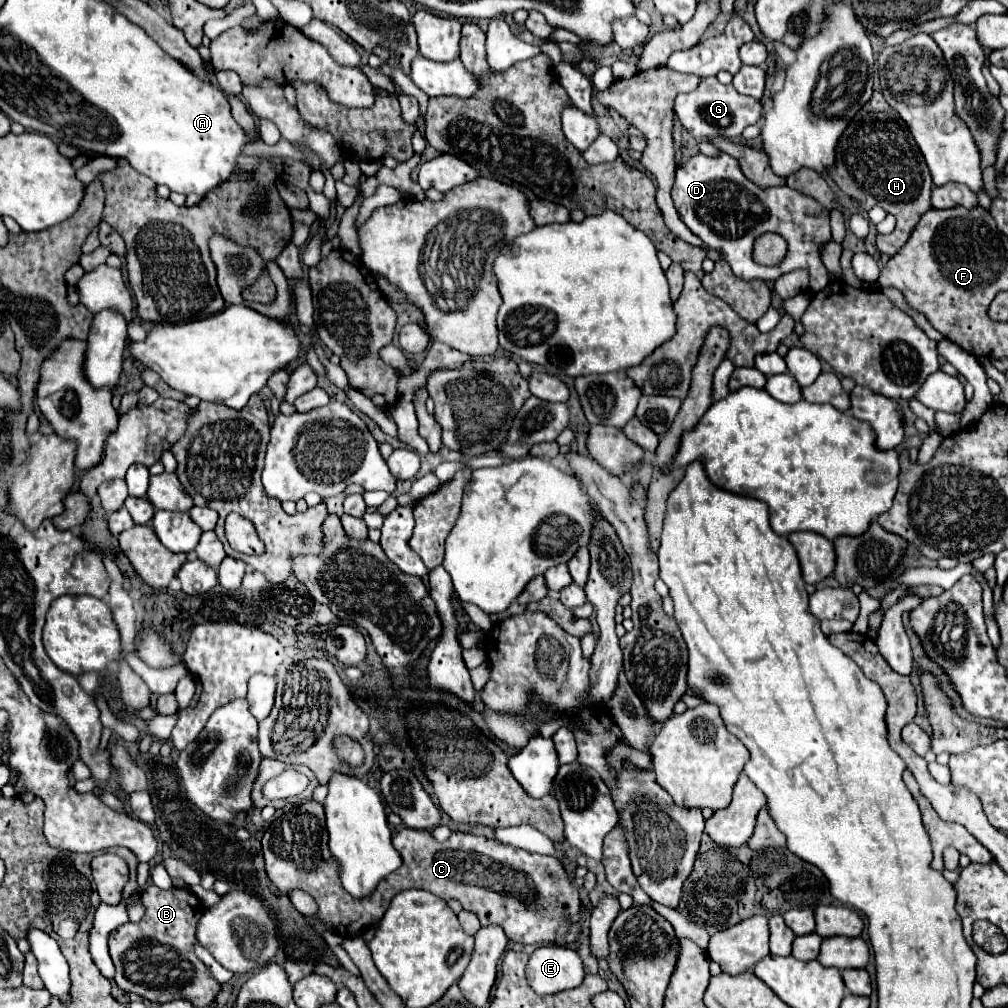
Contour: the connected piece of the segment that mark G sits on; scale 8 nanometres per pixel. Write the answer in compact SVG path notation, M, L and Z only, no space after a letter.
M704 77L696 91L686 95L680 93L676 97L674 111L682 121L682 125L686 127L686 131L692 133L694 137L708 139L708 137L720 135L722 139L728 139L728 141L738 139L748 125L754 125L762 117L762 107L758 99L740 95L732 85L722 85L716 77Z

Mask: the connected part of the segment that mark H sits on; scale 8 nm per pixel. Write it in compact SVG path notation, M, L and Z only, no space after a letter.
M876 89L872 99L858 111L856 119L848 125L836 149L836 165L832 169L836 185L864 209L874 205L896 217L896 229L889 234L878 234L876 247L880 253L896 253L914 231L920 217L932 209L930 193L932 179L928 167L912 133L902 117L888 105L882 91Z

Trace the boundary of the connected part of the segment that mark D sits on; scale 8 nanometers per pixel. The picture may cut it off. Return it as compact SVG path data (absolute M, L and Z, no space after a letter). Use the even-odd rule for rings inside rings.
M720 153L716 159L696 155L678 167L672 199L684 225L710 249L716 249L720 257L730 263L736 277L744 281L764 279L770 283L780 275L802 267L810 271L810 291L818 293L828 285L828 271L822 265L818 251L822 243L830 241L830 217L828 211L818 203L812 203L806 195L800 195L800 191L788 187L770 187L762 191L744 177L736 159ZM764 233L778 233L788 243L788 255L778 265L760 265L752 259L754 239Z

